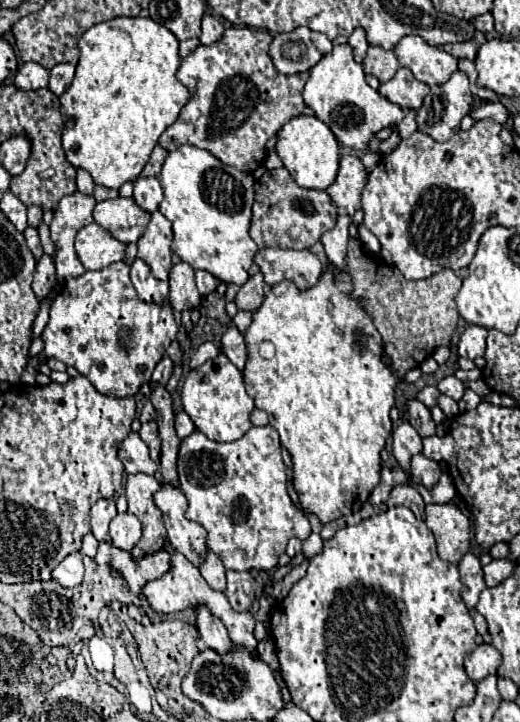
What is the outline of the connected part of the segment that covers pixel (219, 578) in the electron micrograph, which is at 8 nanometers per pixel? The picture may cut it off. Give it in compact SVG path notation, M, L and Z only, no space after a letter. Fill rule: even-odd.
M209 551L207 557L205 557L205 563L199 569L201 569L201 575L209 583L211 589L225 591L225 567L223 567L223 563L217 555L213 555Z

